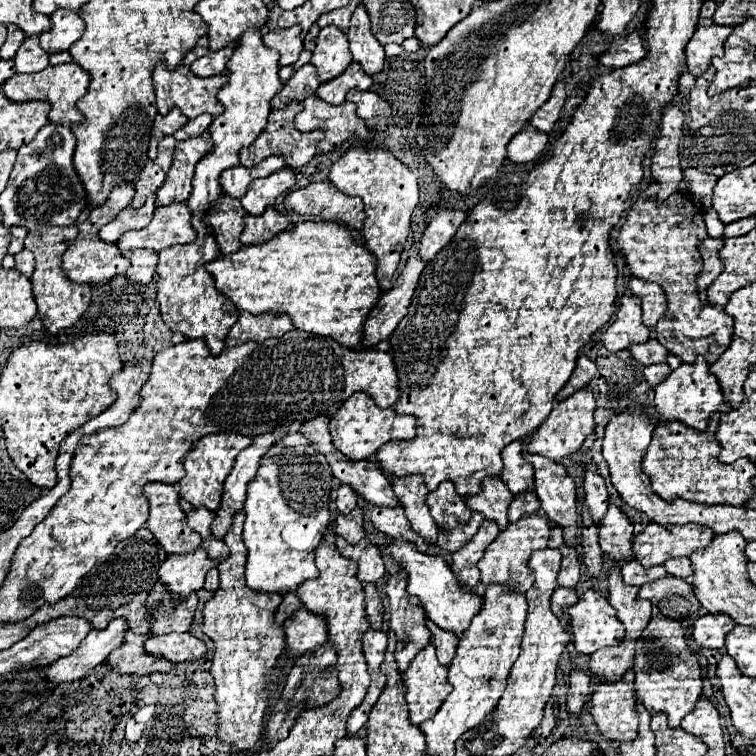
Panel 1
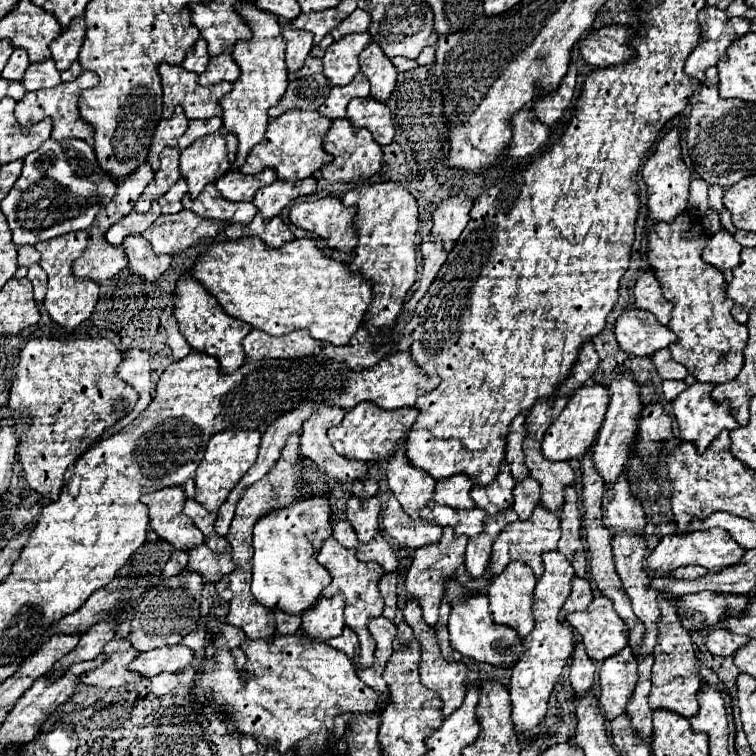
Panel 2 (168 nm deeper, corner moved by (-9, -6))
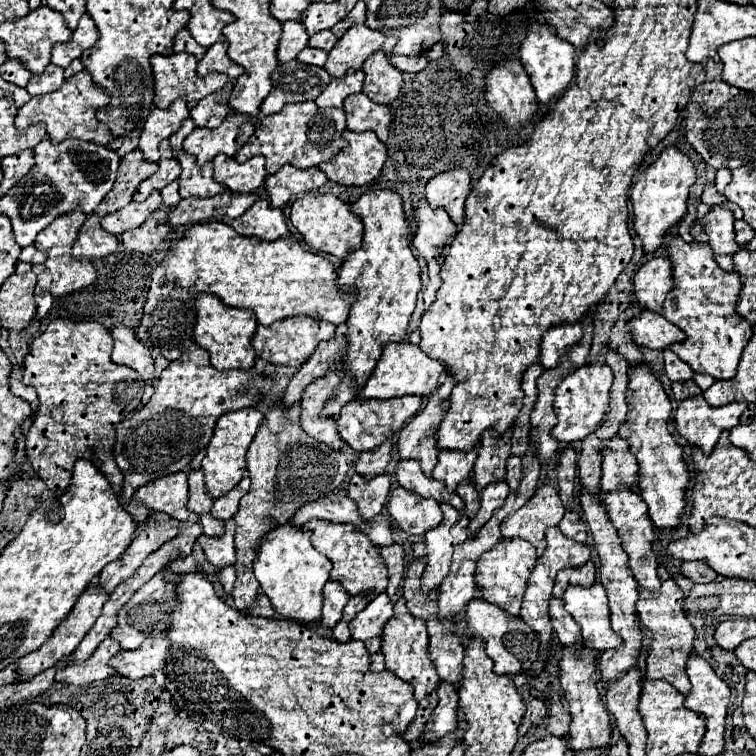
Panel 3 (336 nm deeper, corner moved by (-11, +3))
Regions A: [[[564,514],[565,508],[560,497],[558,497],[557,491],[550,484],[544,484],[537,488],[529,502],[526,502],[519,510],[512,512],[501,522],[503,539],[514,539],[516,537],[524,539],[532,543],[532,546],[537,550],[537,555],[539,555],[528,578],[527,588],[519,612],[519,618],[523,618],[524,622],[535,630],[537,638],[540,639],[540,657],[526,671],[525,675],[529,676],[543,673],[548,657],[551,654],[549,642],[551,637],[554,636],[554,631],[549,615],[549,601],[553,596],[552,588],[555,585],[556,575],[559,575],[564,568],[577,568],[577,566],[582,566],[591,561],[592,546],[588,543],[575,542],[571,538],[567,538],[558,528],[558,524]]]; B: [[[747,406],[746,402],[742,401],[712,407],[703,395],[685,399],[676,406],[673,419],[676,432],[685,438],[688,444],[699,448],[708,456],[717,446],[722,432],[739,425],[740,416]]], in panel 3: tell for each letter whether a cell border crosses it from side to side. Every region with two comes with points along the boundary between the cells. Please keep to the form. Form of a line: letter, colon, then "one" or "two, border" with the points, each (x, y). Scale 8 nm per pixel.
A: two, border (557, 526), (551, 526), (545, 531), (546, 545), (540, 555)
B: one

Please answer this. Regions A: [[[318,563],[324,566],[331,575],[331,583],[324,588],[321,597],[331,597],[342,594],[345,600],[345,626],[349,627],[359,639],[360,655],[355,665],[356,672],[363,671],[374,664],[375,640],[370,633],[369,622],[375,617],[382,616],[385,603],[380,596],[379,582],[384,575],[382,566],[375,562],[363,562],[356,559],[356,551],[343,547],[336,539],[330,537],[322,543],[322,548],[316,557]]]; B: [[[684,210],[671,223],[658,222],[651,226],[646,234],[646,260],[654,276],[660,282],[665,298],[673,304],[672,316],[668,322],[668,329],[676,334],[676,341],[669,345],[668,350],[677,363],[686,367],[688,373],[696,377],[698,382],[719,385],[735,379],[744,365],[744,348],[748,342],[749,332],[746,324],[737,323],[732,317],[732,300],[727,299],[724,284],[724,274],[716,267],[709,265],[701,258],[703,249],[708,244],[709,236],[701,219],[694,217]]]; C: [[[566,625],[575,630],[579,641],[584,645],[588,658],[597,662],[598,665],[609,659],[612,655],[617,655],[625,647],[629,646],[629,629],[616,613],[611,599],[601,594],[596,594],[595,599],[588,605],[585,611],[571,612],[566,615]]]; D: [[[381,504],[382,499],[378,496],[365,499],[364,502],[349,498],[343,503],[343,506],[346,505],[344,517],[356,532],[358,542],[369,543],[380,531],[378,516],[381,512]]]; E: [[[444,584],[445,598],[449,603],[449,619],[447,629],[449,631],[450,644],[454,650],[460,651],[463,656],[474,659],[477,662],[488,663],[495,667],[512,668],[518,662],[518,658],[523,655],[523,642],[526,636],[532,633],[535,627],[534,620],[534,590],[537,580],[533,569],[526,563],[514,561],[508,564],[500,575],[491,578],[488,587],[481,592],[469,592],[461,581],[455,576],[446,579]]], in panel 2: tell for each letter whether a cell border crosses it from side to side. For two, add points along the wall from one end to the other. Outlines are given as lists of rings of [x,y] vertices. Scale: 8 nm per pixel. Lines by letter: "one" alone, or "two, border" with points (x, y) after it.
A: one
B: one
C: one
D: one
E: two, border (485, 592), (490, 617), (499, 624), (508, 625), (522, 642)

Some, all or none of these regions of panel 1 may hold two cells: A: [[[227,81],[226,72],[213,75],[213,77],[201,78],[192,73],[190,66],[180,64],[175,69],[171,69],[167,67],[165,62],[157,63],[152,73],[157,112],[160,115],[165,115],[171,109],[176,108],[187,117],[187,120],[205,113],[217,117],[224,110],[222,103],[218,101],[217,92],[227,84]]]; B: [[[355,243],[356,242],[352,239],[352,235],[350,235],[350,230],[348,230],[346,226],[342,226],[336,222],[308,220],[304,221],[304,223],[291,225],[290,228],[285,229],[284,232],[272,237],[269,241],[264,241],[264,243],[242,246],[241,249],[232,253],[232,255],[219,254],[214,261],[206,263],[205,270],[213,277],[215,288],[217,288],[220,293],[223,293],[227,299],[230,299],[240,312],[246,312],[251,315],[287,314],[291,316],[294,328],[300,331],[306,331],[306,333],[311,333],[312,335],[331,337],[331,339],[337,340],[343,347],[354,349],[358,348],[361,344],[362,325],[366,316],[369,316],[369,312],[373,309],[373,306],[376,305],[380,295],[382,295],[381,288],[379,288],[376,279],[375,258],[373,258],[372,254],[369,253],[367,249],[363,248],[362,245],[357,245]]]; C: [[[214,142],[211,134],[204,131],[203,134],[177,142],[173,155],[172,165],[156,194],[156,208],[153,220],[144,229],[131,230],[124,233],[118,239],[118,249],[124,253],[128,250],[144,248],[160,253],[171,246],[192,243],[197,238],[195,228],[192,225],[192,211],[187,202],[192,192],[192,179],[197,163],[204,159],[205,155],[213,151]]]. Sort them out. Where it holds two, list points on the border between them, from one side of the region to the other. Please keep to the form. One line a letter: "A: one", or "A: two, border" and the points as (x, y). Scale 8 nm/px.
A: one
B: one
C: two, border (185, 202), (173, 202), (156, 206)

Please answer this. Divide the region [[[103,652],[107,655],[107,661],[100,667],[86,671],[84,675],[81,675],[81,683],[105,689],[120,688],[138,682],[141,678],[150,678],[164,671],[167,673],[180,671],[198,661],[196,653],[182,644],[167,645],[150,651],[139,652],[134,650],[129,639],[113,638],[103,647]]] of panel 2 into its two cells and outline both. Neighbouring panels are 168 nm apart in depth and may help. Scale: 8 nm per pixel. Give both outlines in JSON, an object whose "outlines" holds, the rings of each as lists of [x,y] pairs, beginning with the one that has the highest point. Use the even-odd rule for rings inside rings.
{"outlines":[[[[113,638],[103,647],[103,652],[107,655],[107,661],[81,675],[81,683],[110,689],[120,688],[143,678],[142,674],[128,668],[128,664],[139,655],[139,651],[134,650],[129,639]]],[[[167,645],[150,651],[139,652],[128,668],[143,678],[150,678],[164,671],[174,673],[198,661],[196,653],[186,645]]]]}

